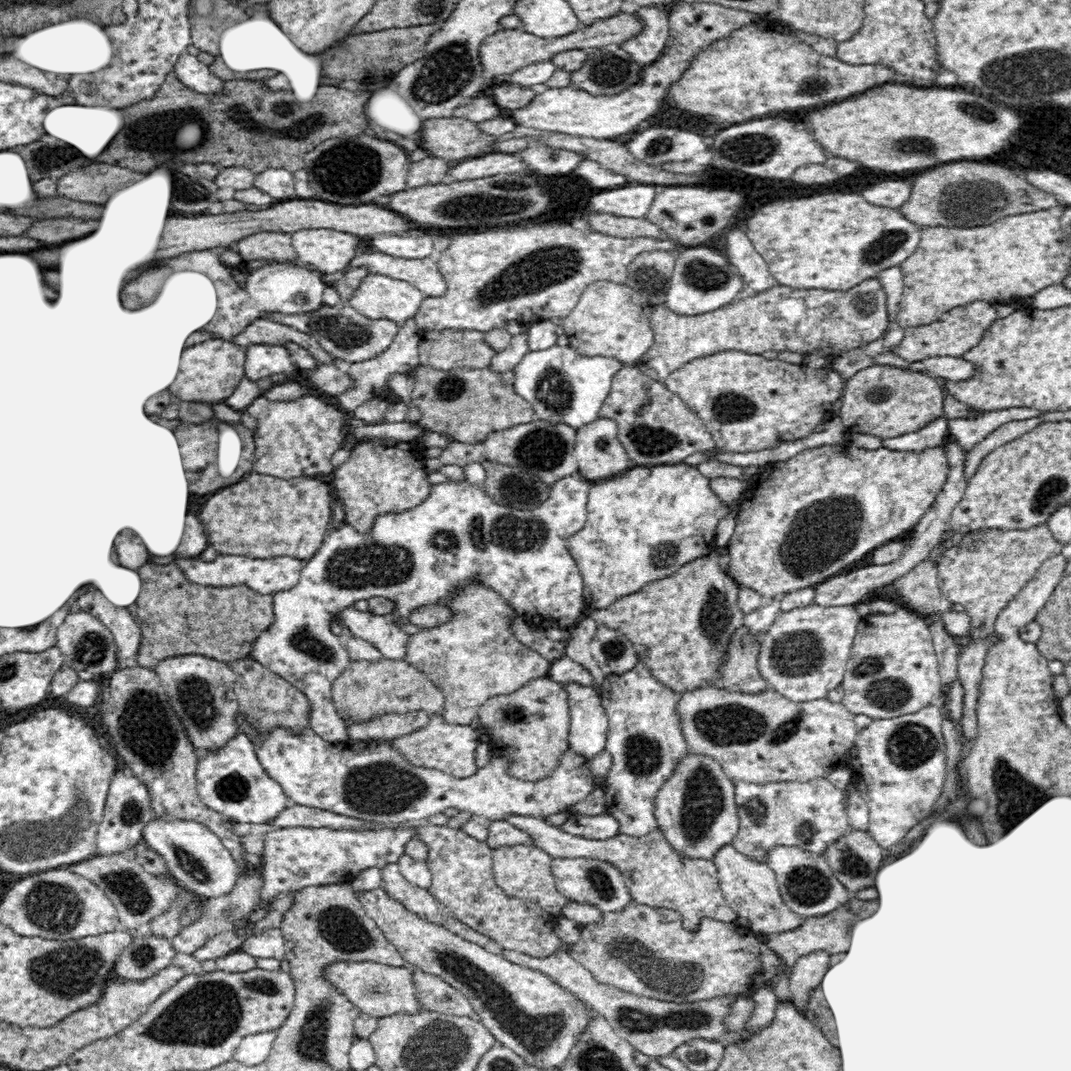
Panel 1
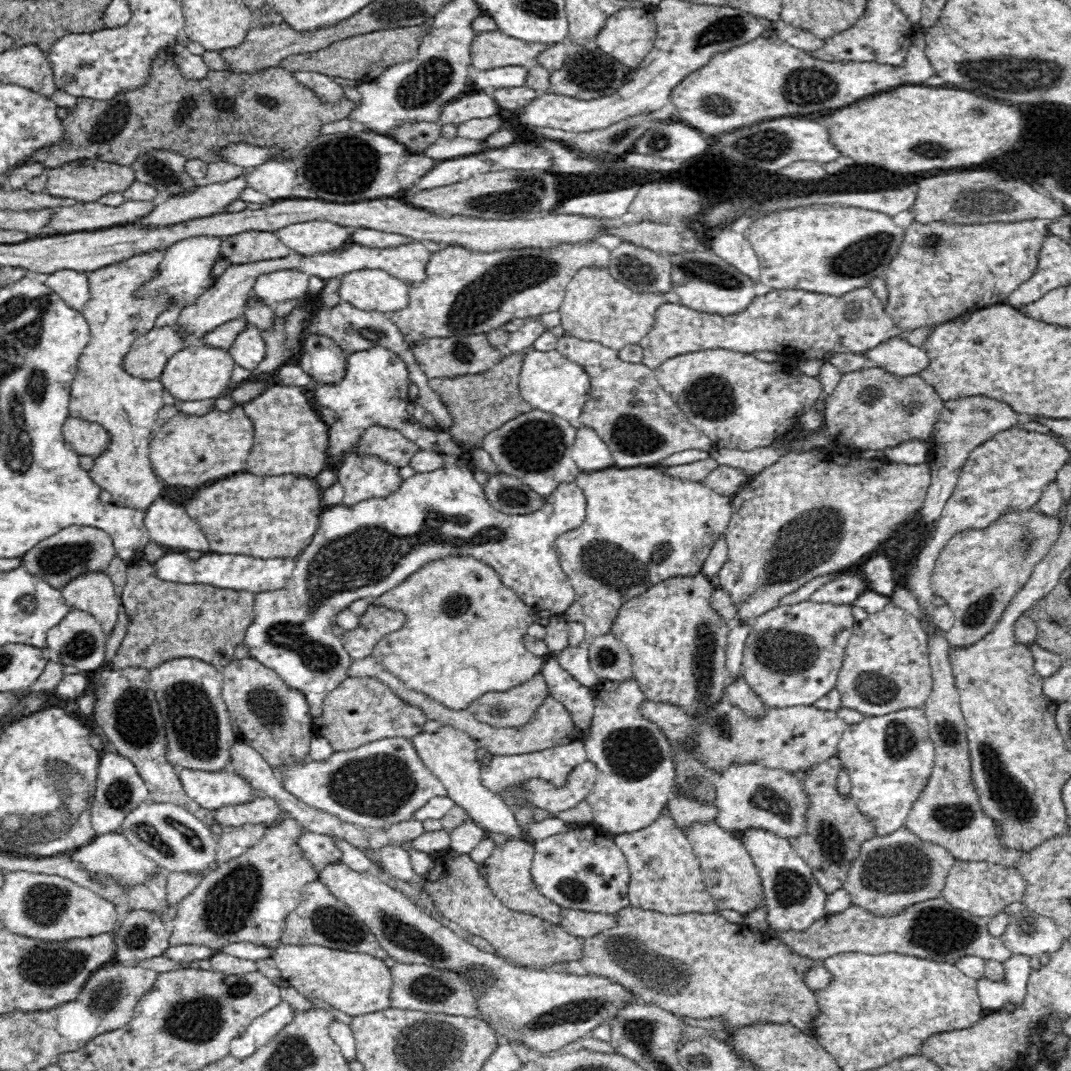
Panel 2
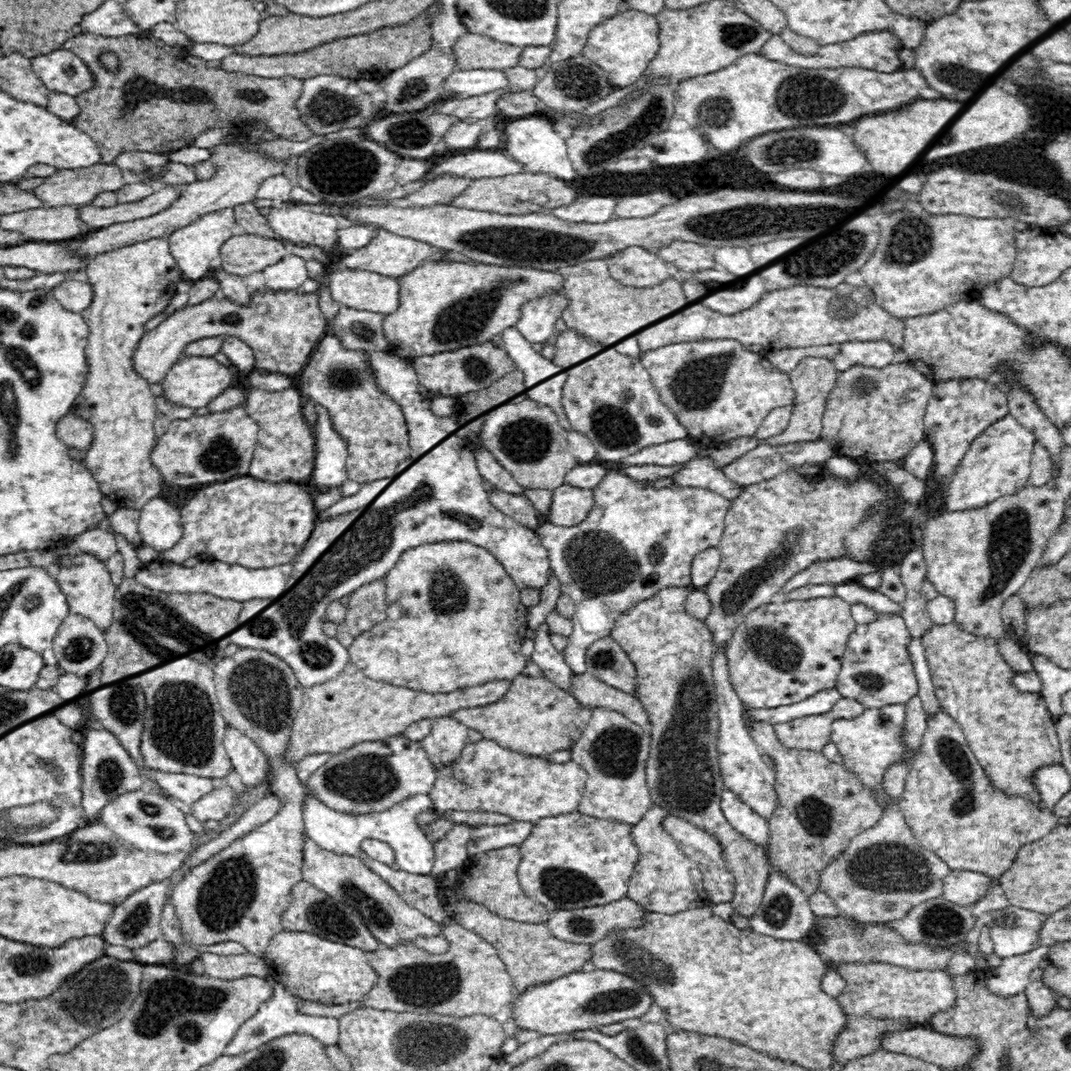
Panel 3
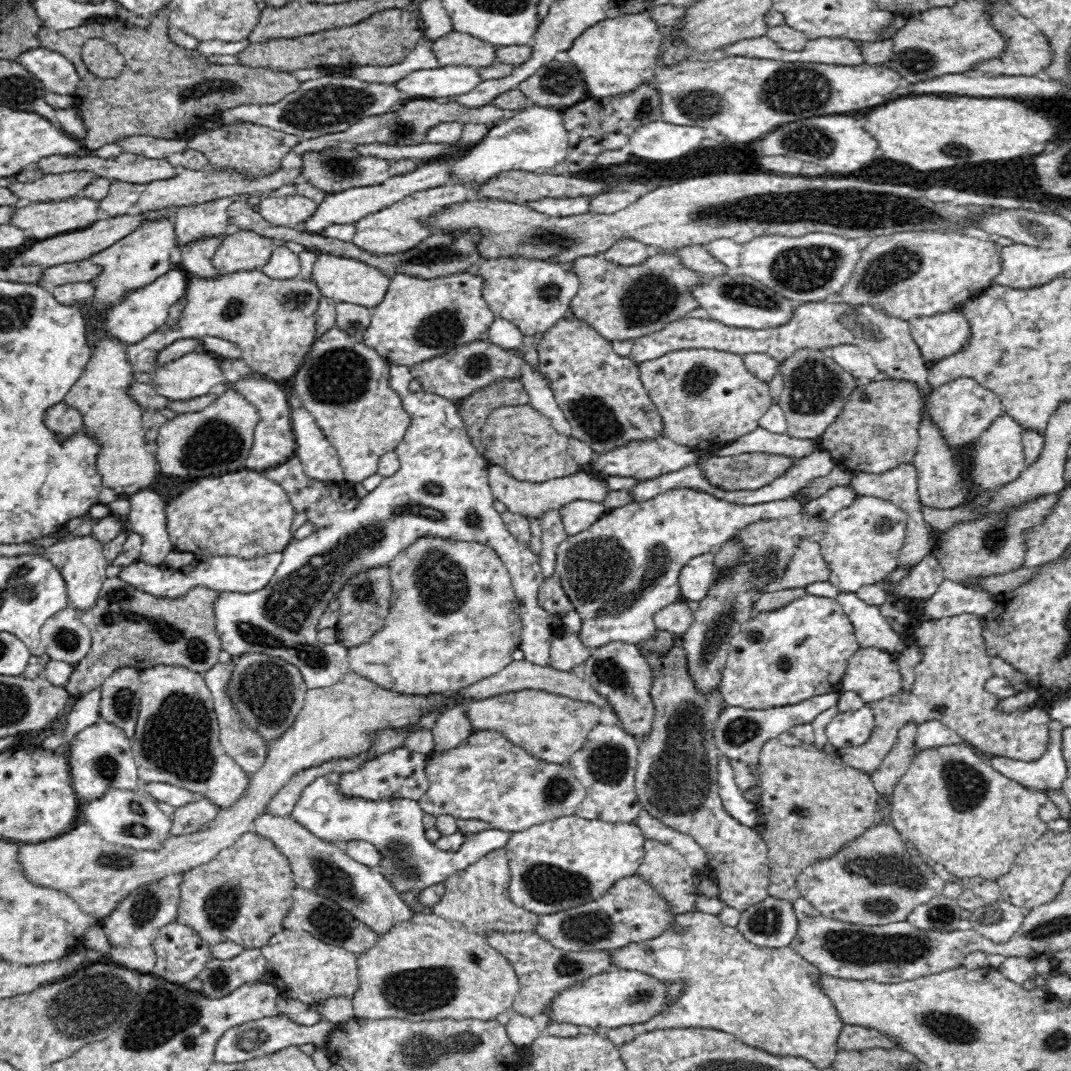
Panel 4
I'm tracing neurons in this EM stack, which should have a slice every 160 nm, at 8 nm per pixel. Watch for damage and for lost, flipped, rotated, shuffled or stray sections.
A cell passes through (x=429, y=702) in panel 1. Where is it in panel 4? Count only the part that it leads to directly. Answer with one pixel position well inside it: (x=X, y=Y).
(x=551, y=727)

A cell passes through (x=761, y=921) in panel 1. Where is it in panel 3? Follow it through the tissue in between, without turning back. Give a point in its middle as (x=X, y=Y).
(x=704, y=847)

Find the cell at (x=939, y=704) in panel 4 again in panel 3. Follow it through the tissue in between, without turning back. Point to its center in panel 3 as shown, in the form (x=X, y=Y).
(x=1013, y=734)

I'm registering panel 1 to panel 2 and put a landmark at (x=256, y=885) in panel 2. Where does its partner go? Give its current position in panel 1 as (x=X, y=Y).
(x=261, y=888)

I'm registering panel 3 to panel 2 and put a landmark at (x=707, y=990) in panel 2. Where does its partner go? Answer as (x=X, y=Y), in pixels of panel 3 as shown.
(x=706, y=989)

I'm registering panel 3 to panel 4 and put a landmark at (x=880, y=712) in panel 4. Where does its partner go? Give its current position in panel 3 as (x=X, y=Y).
(x=879, y=710)

